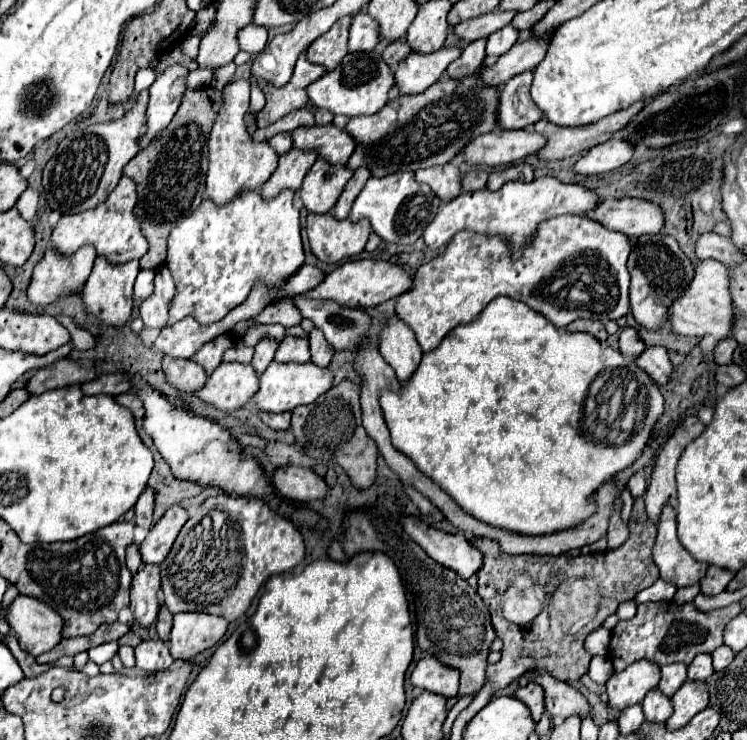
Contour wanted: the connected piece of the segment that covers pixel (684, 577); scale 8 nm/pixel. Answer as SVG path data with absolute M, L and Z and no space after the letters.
M666 504L658 520L658 536L652 548L660 576L668 582L674 582L678 588L696 584L704 578L708 564L702 564L686 552L676 536L676 510L672 504Z

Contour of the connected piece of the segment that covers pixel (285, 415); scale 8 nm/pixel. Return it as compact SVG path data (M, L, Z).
M282 412L282 414L270 414L270 428L274 430L288 430L290 428L290 412Z

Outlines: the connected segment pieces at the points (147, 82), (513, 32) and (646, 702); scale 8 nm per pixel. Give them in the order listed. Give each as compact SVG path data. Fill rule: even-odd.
M150 68L138 70L138 74L135 76L134 91L142 92L142 90L148 89L154 80L156 80L156 76L154 76L154 72Z
M508 24L506 28L500 28L498 32L488 36L488 44L486 44L486 54L488 56L502 56L504 52L508 52L518 40L518 30Z
M654 688L646 694L646 698L642 700L642 708L644 708L644 718L650 722L664 722L672 714L670 698L662 696L662 692L658 688Z

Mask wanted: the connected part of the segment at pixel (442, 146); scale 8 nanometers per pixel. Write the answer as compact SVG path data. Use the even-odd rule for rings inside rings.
M480 66L474 76L462 80L442 78L422 94L398 96L376 114L350 118L344 130L354 136L356 150L346 166L350 170L366 166L372 176L380 178L398 170L416 172L450 162L472 138L496 130L498 88L478 88L478 84L474 84L482 68L484 66Z

